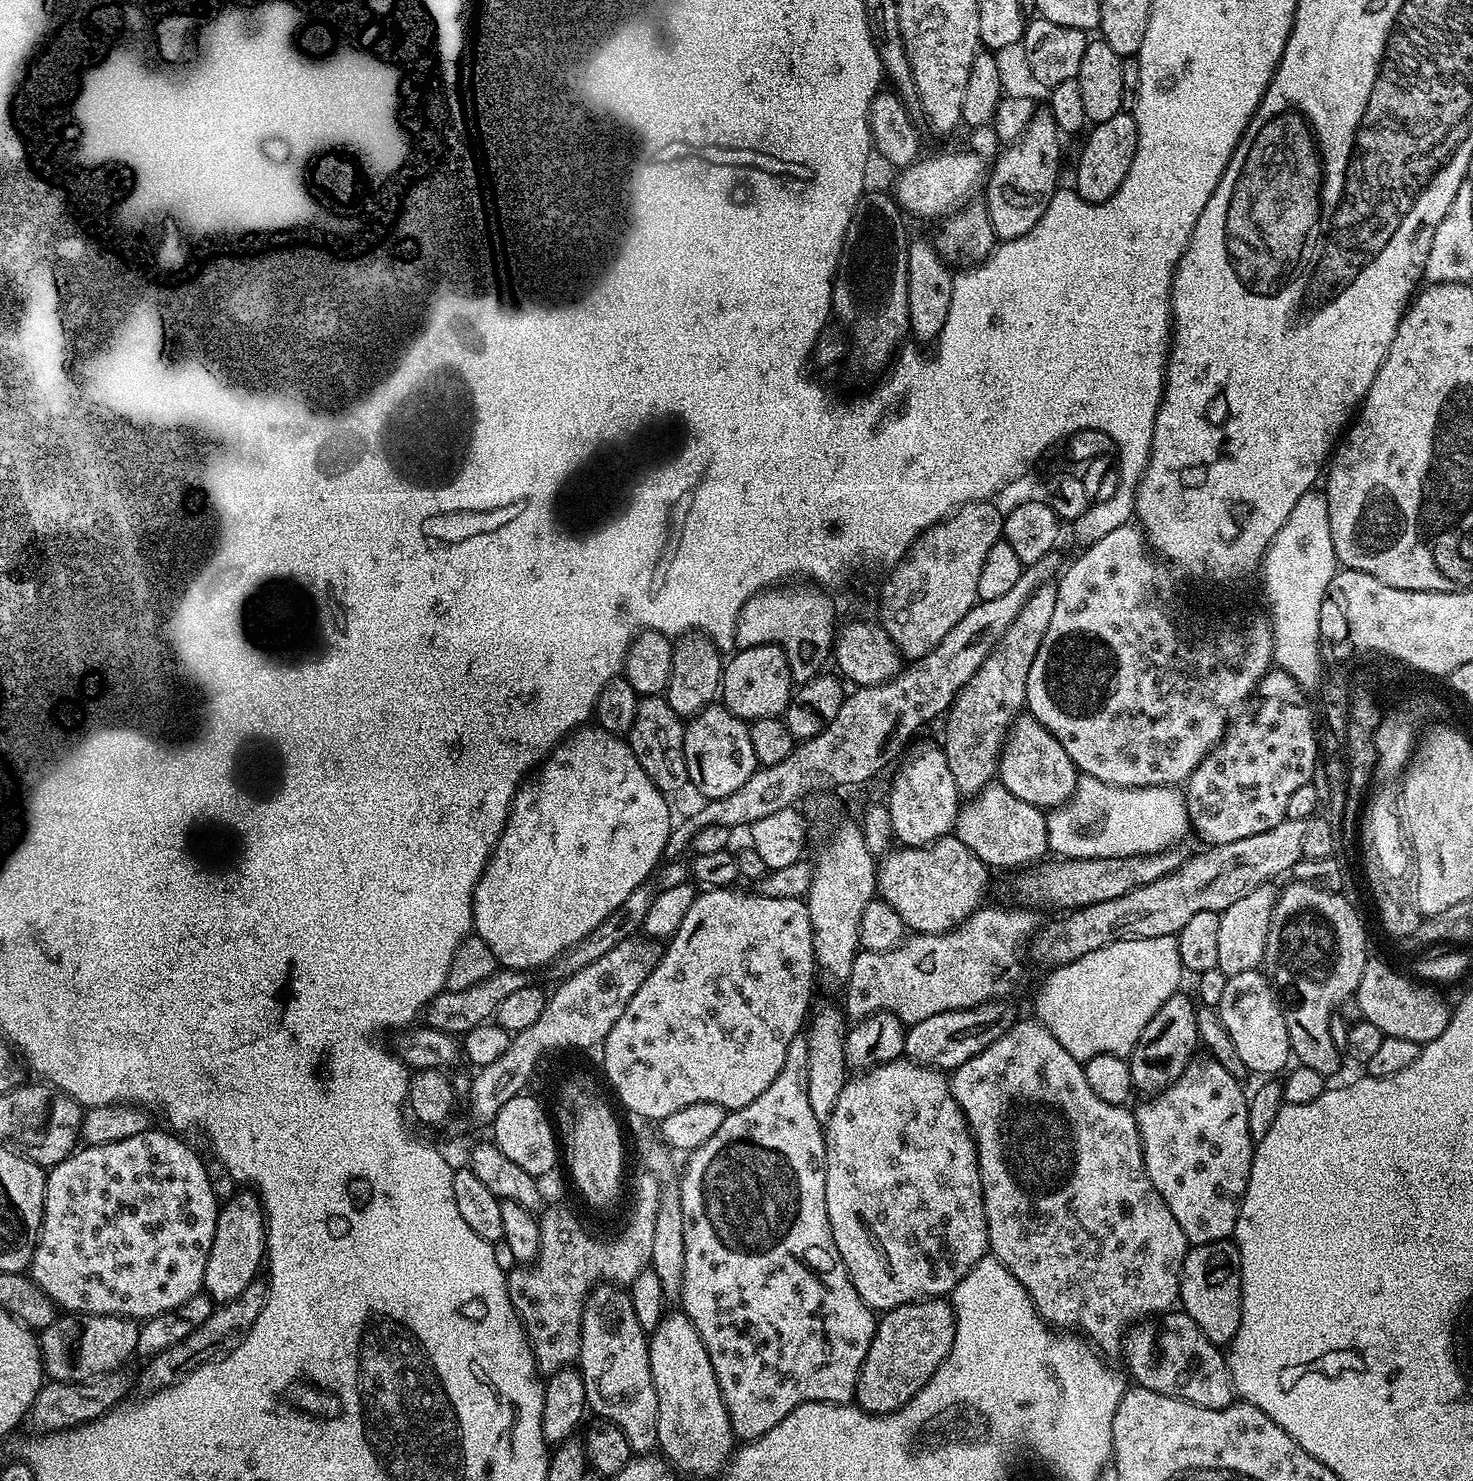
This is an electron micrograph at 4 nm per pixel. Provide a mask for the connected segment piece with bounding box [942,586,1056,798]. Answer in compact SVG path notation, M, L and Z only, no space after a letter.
M1045 586L1025 602L1010 630L1006 630L986 662L978 666L974 678L962 686L956 701L946 713L948 722L944 726L942 751L961 797L977 796L997 779L1008 729L1026 708L1024 699L1030 666L1034 666L1034 654L1038 654L1038 646L1042 646L1042 638L1046 638L1046 626L1050 626L1055 601L1055 587Z

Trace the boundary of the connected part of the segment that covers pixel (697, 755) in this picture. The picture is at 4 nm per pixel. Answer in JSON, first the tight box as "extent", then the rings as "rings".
{"extent":[684,702,758,801],"rings":[[[720,702],[709,704],[687,721],[684,730],[684,753],[691,787],[696,787],[704,795],[705,801],[726,798],[758,769],[749,725]]]}

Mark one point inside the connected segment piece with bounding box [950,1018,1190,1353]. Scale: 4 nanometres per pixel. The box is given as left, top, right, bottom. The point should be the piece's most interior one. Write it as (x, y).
(1071, 1212)

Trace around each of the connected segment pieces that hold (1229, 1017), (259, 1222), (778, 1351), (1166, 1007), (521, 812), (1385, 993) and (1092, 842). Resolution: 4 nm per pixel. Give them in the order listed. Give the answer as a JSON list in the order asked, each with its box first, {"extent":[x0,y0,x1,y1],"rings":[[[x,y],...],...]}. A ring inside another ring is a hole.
[{"extent":[1218,970,1290,1074],"rings":[[[1246,970],[1242,974],[1229,976],[1226,982],[1226,990],[1222,990],[1222,1002],[1218,1009],[1218,1015],[1222,1026],[1226,1028],[1226,1033],[1234,1042],[1234,1047],[1238,1050],[1238,1055],[1242,1058],[1242,1062],[1245,1063],[1249,1073],[1272,1072],[1268,1074],[1280,1074],[1285,1071],[1284,1063],[1290,1060],[1286,1022],[1284,1021],[1282,1005],[1263,971]]]},{"extent":[204,1191,266,1302],"rings":[[[255,1191],[240,1192],[227,1205],[221,1207],[216,1217],[216,1233],[206,1262],[204,1288],[213,1301],[227,1302],[238,1298],[246,1286],[257,1279],[266,1260],[266,1213]]]},{"extent":[679,1035,878,1442],"rings":[[[807,1035],[796,1036],[794,1042],[790,1042],[790,1050],[786,1050],[786,1062],[778,1078],[774,1078],[774,1082],[770,1082],[770,1086],[766,1086],[766,1090],[762,1090],[762,1094],[758,1094],[758,1098],[754,1098],[750,1106],[729,1111],[715,1134],[687,1157],[688,1165],[684,1168],[684,1176],[679,1177],[686,1242],[682,1311],[692,1319],[692,1324],[706,1346],[710,1366],[714,1366],[716,1381],[724,1395],[733,1437],[740,1442],[751,1442],[765,1436],[799,1404],[852,1404],[860,1367],[870,1350],[870,1342],[874,1338],[878,1323],[873,1309],[864,1303],[858,1290],[854,1290],[852,1279],[848,1277],[846,1266],[838,1254],[838,1246],[834,1246],[834,1234],[830,1230],[830,1218],[826,1214],[828,1170],[824,1167],[824,1129],[818,1118],[814,1118],[814,1110],[810,1107],[810,1094],[806,1090],[809,1058]]]},{"extent":[1128,994,1198,1098],"rings":[[[1183,994],[1174,995],[1160,1007],[1154,1018],[1150,1018],[1150,1022],[1146,1022],[1146,1030],[1142,1030],[1138,1042],[1132,1047],[1128,1065],[1133,1089],[1141,1092],[1144,1098],[1165,1092],[1187,1070],[1195,1048],[1198,1048],[1198,1039],[1193,1005],[1188,1005]]]},{"extent":[472,726,674,970],"rings":[[[601,726],[592,727],[581,727],[557,744],[552,749],[551,756],[539,765],[535,775],[521,784],[519,792],[512,800],[508,821],[504,824],[504,832],[500,835],[500,841],[496,843],[496,849],[492,852],[488,865],[484,867],[484,873],[480,876],[472,895],[475,935],[488,943],[490,950],[496,956],[497,965],[505,969],[529,970],[528,968],[540,968],[543,964],[551,965],[568,949],[575,948],[580,941],[586,939],[607,916],[612,915],[614,910],[618,910],[622,902],[626,902],[626,898],[630,898],[630,894],[634,894],[634,890],[645,883],[649,879],[648,875],[653,871],[652,876],[661,861],[665,859],[667,840],[674,827],[672,812],[668,809],[669,797],[658,790],[652,777],[648,776],[635,753],[632,752],[632,745],[627,739],[621,738],[615,732],[608,732]]]},{"extent":[1354,958,1450,1046],"rings":[[[1370,958],[1364,964],[1362,978],[1358,982],[1354,999],[1360,1007],[1360,1015],[1381,1031],[1383,1037],[1406,1039],[1419,1046],[1428,1044],[1442,1030],[1446,1030],[1450,1004],[1439,996],[1435,987],[1417,982],[1411,975],[1403,976],[1388,964]]]},{"extent":[1047,775,1189,860],"rings":[[[1081,775],[1076,781],[1076,792],[1066,806],[1053,808],[1047,813],[1048,846],[1055,855],[1069,860],[1082,858],[1118,858],[1119,856],[1149,856],[1155,852],[1167,852],[1179,845],[1184,835],[1189,835],[1188,808],[1179,787],[1166,788],[1118,788],[1103,784],[1093,776]]]}]

